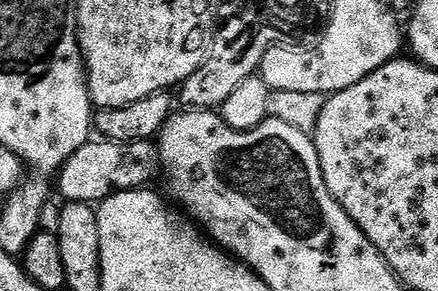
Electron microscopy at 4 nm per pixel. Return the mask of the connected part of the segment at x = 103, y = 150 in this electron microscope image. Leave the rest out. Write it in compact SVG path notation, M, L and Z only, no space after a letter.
M90 139L60 168L60 193L65 202L83 201L99 203L111 193L121 193L131 189L151 186L152 176L158 173L158 149L152 141L138 143L118 143L103 139Z

